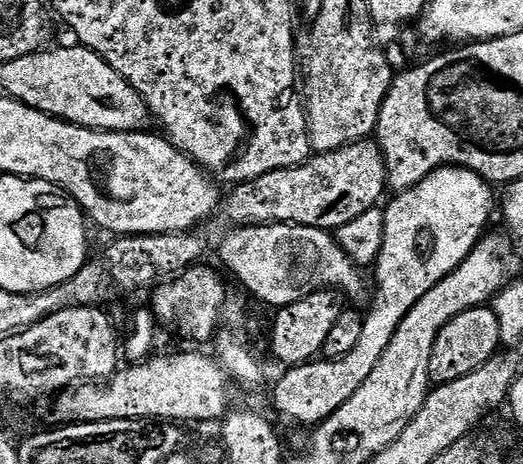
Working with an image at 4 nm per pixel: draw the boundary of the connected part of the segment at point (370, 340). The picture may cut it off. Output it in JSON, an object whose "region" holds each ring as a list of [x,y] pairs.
{"region":[[[438,167],[425,181],[413,185],[413,189],[394,196],[395,200],[383,211],[383,240],[379,258],[373,264],[379,288],[375,291],[371,312],[366,312],[357,346],[353,353],[340,359],[323,357],[284,370],[287,372],[275,387],[275,405],[289,422],[314,428],[337,413],[337,409],[365,385],[369,373],[373,373],[377,361],[381,361],[385,349],[389,349],[389,341],[393,333],[397,333],[397,325],[401,325],[405,313],[409,313],[433,285],[449,277],[483,238],[491,219],[491,191],[492,184],[469,169]]]}

